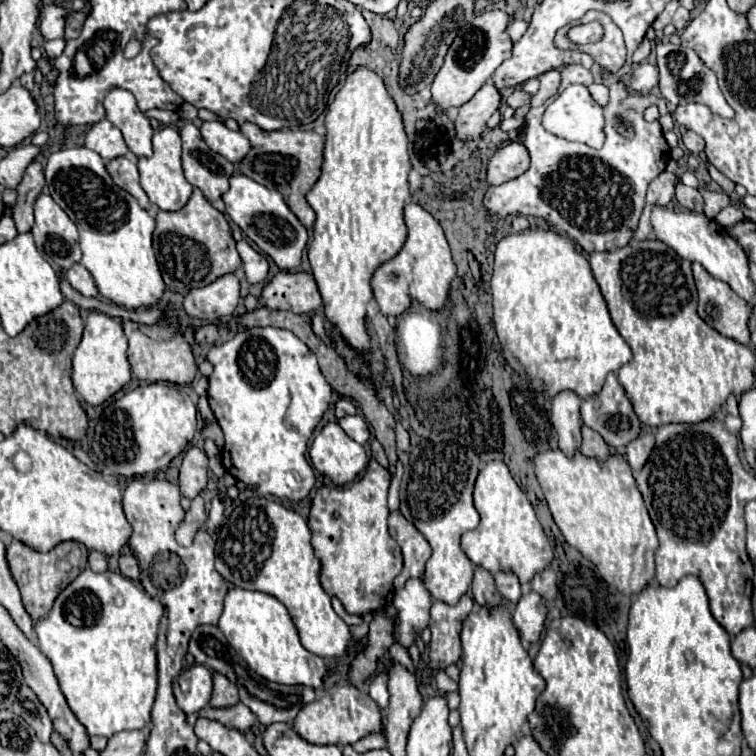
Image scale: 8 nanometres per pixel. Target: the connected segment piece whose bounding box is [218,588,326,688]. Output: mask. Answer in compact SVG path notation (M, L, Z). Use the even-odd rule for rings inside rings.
M244 588L228 590L218 628L224 632L228 644L238 652L238 656L242 656L246 664L258 672L258 676L278 684L302 684L310 688L322 686L326 678L324 660L300 644L296 626L286 606L274 596Z

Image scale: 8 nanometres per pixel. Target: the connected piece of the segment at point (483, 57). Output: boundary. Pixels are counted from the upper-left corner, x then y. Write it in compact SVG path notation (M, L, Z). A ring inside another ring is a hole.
M490 10L476 16L468 28L458 32L448 48L444 66L432 84L432 100L438 104L438 108L442 108L442 112L446 112L450 106L462 106L466 100L470 100L492 78L494 70L512 56L512 40L506 34L508 24L510 14L502 10Z

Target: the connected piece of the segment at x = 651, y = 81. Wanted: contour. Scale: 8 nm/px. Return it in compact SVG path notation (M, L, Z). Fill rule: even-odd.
M640 64L632 74L632 90L638 94L648 94L658 84L658 68L654 64Z

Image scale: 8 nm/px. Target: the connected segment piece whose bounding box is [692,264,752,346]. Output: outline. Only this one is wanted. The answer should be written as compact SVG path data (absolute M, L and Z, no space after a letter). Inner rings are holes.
M692 264L694 268L694 280L696 280L696 288L698 288L698 314L700 318L712 326L714 330L718 330L722 336L732 338L744 346L750 346L750 316L752 316L752 306L742 300L726 282L712 278L700 264Z

